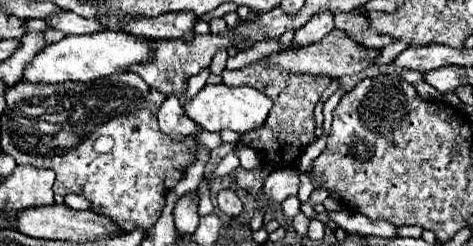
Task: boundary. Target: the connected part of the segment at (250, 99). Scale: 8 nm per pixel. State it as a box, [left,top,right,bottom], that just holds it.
[183,83,273,133]

